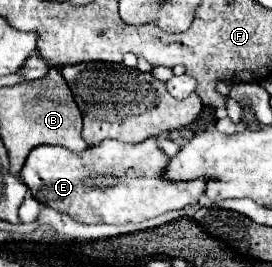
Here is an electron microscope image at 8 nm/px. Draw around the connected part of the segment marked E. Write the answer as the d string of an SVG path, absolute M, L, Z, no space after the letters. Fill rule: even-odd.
M147 138L137 144L105 140L99 146L87 148L85 152L71 152L63 146L39 146L31 150L31 154L27 156L27 164L23 166L21 178L37 202L51 206L61 214L69 214L77 222L127 224L127 222L143 222L173 210L183 210L185 206L195 206L199 198L205 194L207 178L187 180L187 182L167 180L165 176L167 164L169 164L169 156L159 148L157 138Z

